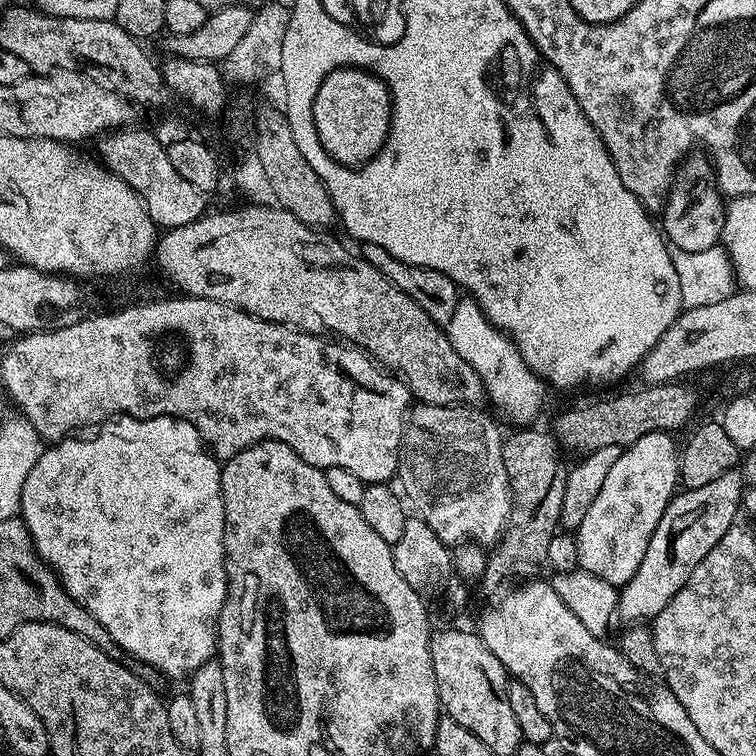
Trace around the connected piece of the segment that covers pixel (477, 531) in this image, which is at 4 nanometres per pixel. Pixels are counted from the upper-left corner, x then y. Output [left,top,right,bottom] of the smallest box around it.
[398,403,512,546]

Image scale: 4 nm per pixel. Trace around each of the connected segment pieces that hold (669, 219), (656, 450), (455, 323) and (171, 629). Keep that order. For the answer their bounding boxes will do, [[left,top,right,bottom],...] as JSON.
[[662,154,726,251],[574,432,681,586],[446,298,545,426],[19,414,228,677]]

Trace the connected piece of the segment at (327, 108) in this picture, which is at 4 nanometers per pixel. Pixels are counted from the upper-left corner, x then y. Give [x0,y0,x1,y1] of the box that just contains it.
[310,68,393,168]

